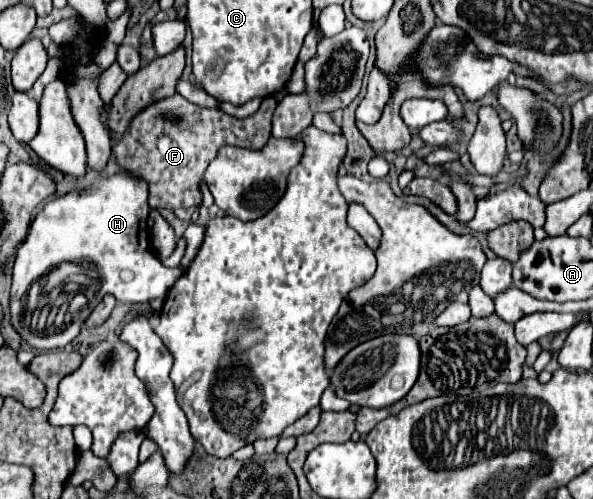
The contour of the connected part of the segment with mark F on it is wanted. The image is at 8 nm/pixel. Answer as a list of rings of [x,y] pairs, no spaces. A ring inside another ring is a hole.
[[[174,93],[172,97],[166,97],[142,109],[138,117],[130,121],[130,127],[122,135],[122,139],[118,139],[116,145],[112,145],[112,155],[122,169],[140,175],[148,181],[150,185],[148,203],[152,209],[200,207],[202,205],[200,181],[206,167],[216,157],[218,149],[222,145],[262,149],[270,139],[274,109],[276,101],[272,97],[266,97],[258,113],[246,119],[236,119],[220,109],[198,107],[182,99],[182,95]]]

